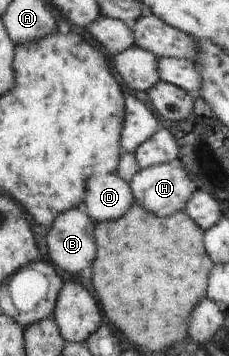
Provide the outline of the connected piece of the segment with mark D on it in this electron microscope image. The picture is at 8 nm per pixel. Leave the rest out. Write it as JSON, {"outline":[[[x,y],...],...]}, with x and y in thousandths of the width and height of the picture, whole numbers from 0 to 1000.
{"outline":[[[507,483],[480,492],[402,497],[384,531],[384,604],[410,626],[524,615],[590,565],[568,517]]]}

